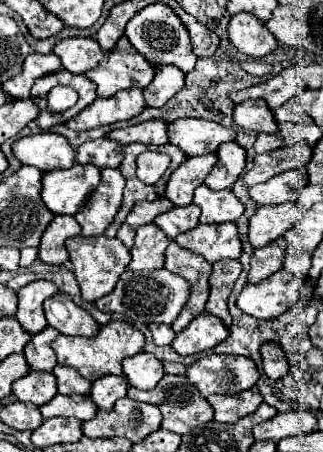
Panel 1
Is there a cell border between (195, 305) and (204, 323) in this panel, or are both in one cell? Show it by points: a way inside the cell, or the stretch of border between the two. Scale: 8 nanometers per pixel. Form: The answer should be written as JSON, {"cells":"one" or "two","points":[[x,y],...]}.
{"cells":"two","points":[[176,333],[184,330],[185,326],[188,326],[193,321],[193,318],[206,311]]}

